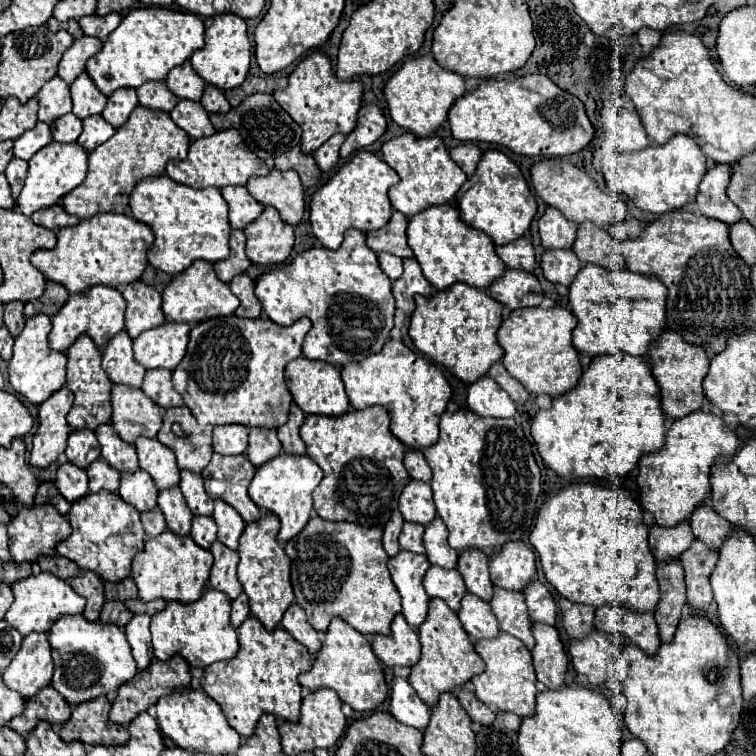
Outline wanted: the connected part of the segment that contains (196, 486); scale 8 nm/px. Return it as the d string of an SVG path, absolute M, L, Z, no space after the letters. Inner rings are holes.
M180 470L180 488L182 488L184 500L186 500L188 508L192 510L192 514L198 514L198 516L212 514L212 498L206 494L200 474Z

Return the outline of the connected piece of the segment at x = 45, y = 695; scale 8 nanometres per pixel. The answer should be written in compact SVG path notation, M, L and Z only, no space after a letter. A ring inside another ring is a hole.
M52 686L42 688L42 692L38 692L38 696L32 696L30 700L26 700L26 708L22 712L22 716L16 716L14 720L10 720L10 728L16 730L18 734L26 736L40 720L48 720L50 724L64 724L66 720L70 720L70 704L66 704L66 700L62 700L62 694L58 694Z

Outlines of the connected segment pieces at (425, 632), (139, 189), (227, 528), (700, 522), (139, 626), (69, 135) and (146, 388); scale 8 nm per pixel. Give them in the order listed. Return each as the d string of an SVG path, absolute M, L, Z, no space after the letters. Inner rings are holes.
M430 598L428 616L426 616L424 624L418 628L418 636L420 636L420 644L422 644L422 656L412 666L410 684L414 686L418 696L428 706L434 706L438 702L440 692L456 692L456 688L460 688L466 680L470 680L474 674L482 672L482 668L484 668L482 658L476 654L456 612L452 608L448 608L448 604L444 600Z
M166 174L148 176L134 186L134 192L130 194L130 210L136 220L142 220L154 232L154 246L148 252L148 262L158 270L174 276L198 258L218 262L230 254L228 236L232 228L228 224L226 200L220 196L218 188L196 190L170 180Z
M214 500L212 518L218 524L218 540L222 544L226 544L228 548L236 550L238 548L238 538L244 530L242 516L238 516L238 512L234 508L230 508L230 504L226 504L224 500Z
M704 502L696 508L696 512L690 516L690 526L692 526L694 538L700 538L714 550L720 550L722 542L732 532L732 524L728 520L722 520L722 516L718 516L710 508L708 502Z
M132 614L132 620L124 628L126 638L132 646L132 654L136 658L138 668L146 668L152 658L152 644L150 644L150 616L148 614Z
M68 112L66 116L60 116L56 122L52 122L50 128L56 142L74 142L82 132L82 120Z
M156 368L154 372L146 372L142 392L162 408L184 404L182 396L174 390L170 382L170 372L166 372L166 368Z

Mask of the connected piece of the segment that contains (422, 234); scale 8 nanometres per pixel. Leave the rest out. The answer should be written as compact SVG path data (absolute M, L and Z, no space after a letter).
M442 204L442 208L426 208L426 212L418 212L418 216L408 218L406 232L408 246L414 250L414 258L420 262L426 280L438 290L444 290L454 282L486 288L506 270L494 252L492 240L484 232L478 232L460 220L458 208L452 204Z

